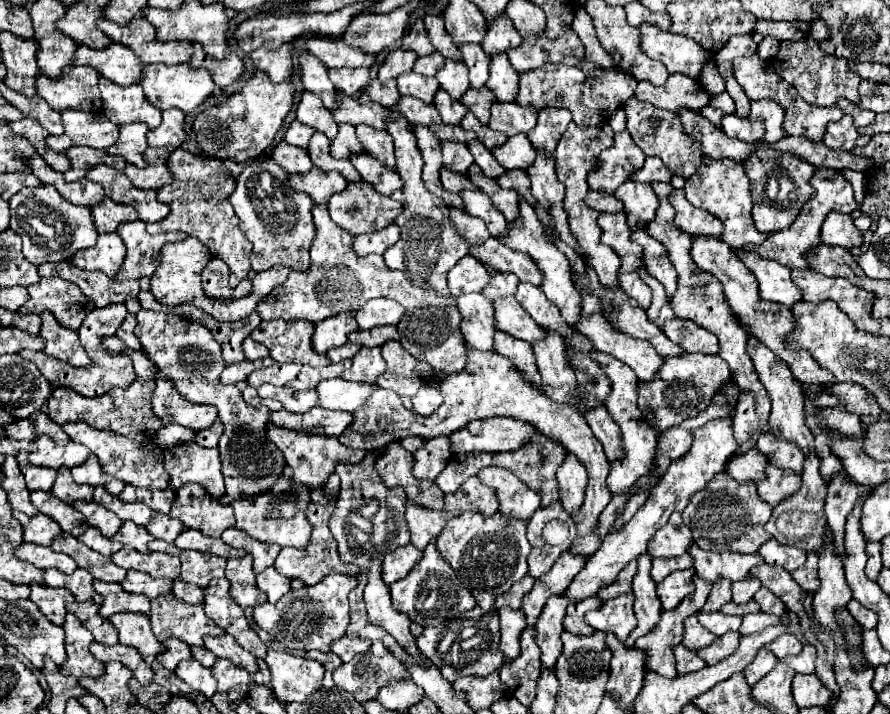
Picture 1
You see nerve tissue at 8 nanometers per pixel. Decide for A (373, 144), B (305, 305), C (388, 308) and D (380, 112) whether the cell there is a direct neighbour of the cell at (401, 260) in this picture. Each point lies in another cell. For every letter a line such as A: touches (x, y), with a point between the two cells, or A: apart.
A: touches (394, 148)
B: touches (411, 280)
C: apart
D: touches (388, 120)

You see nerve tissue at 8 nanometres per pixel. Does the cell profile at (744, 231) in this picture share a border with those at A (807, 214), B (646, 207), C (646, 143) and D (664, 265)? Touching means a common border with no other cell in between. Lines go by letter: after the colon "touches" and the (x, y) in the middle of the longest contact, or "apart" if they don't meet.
A: touches (756, 244)
B: apart
C: touches (697, 168)
D: apart

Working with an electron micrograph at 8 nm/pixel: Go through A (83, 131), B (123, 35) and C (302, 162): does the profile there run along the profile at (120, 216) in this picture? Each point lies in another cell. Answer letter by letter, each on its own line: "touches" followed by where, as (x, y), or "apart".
A: apart
B: apart
C: apart

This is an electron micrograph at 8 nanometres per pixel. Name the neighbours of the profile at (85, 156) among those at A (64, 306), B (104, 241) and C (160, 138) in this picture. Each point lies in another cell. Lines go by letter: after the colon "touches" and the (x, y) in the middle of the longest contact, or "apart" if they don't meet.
A: apart
B: apart
C: apart

